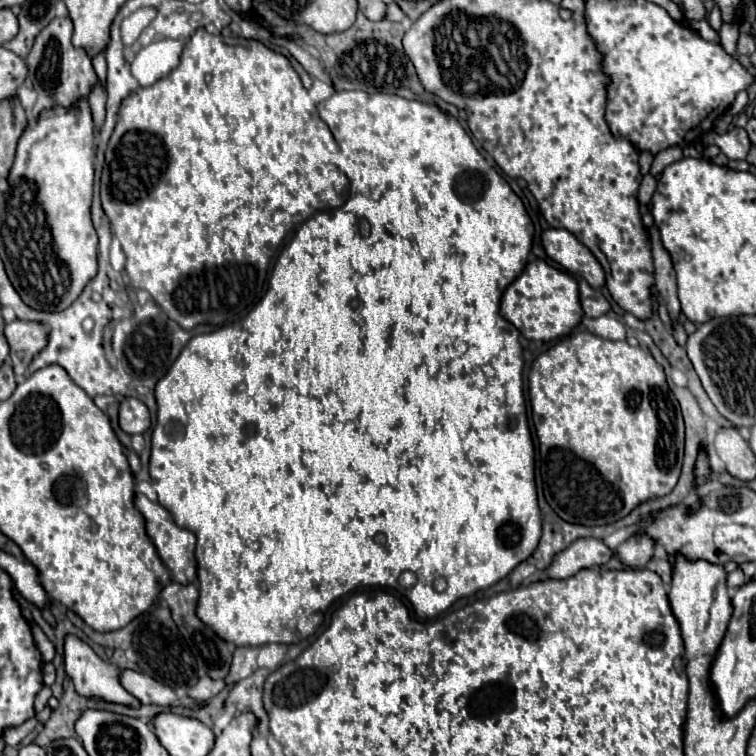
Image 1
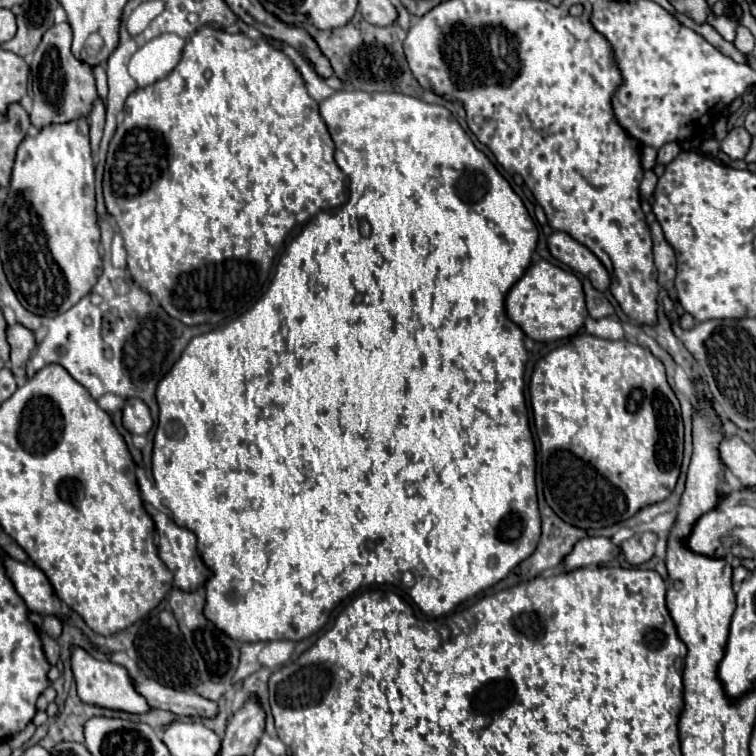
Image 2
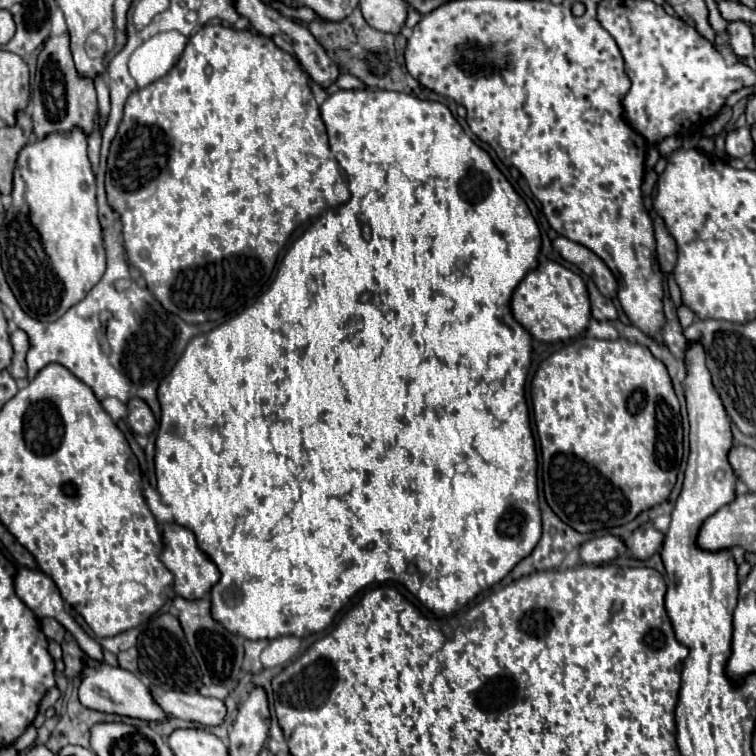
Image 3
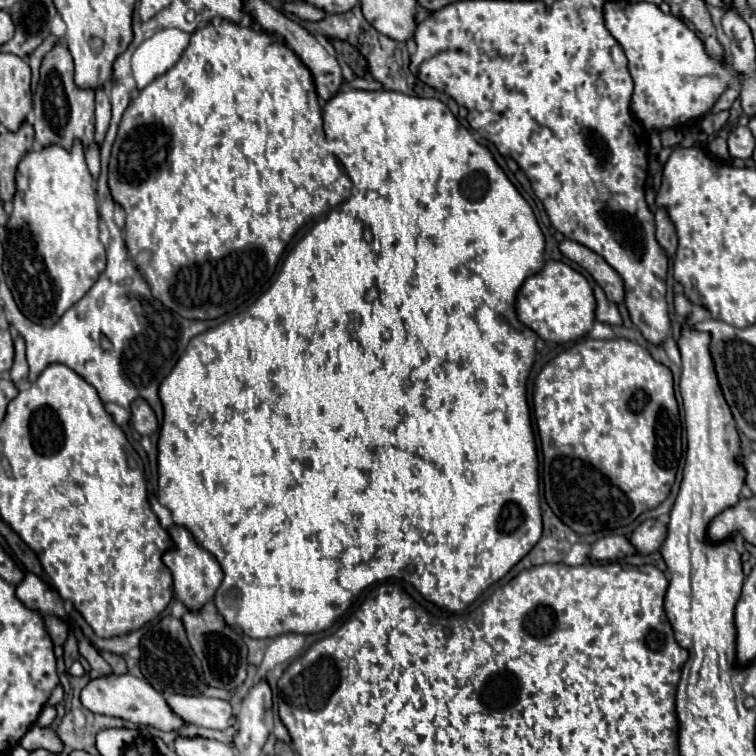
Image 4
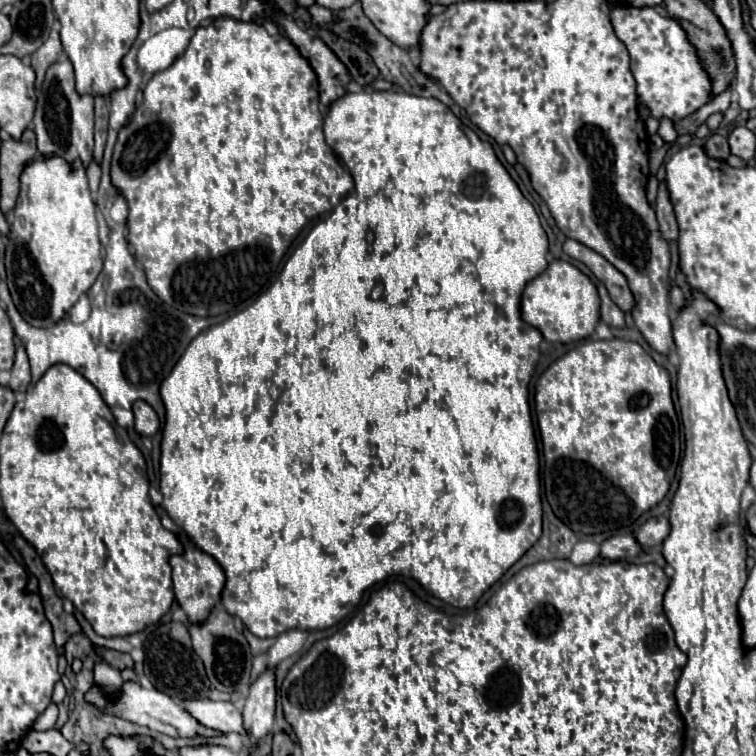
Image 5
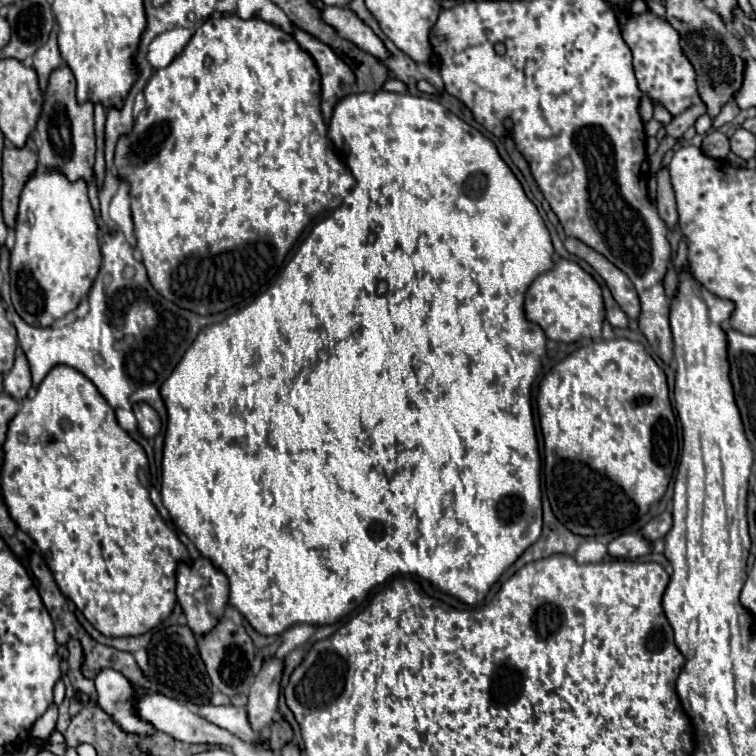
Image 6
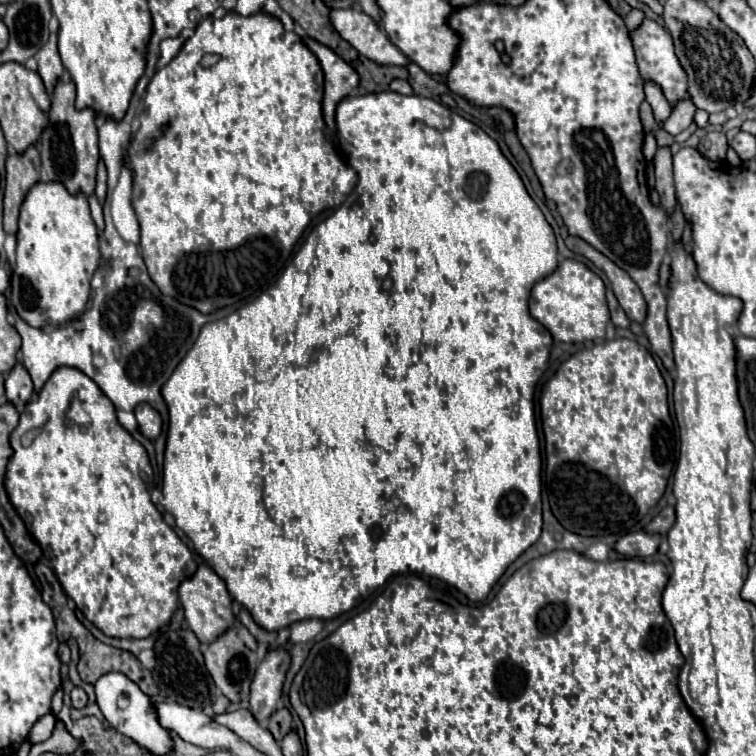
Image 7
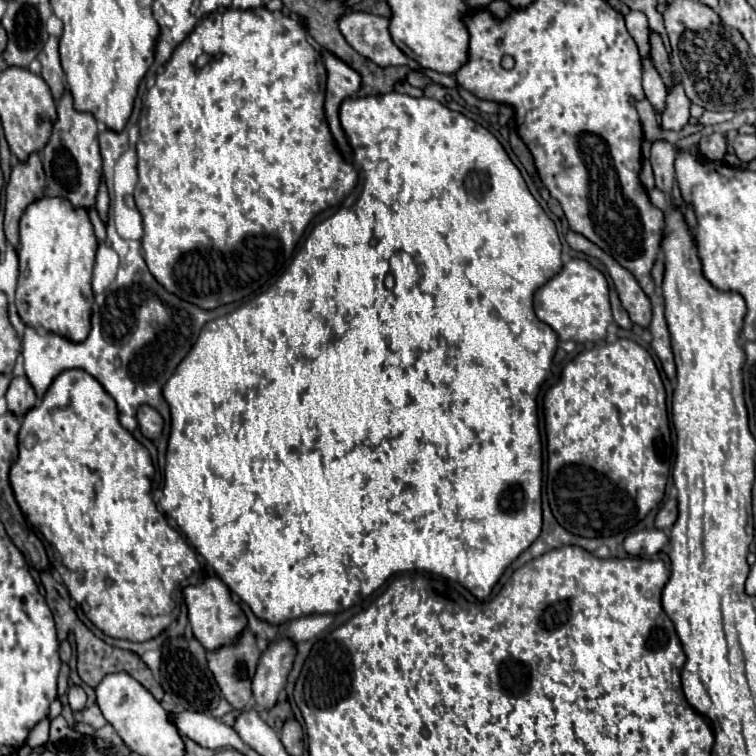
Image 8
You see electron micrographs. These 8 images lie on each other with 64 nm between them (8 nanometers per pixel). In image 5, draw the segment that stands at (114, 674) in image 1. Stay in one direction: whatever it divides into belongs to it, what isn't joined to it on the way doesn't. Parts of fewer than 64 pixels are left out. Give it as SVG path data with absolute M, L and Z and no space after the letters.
M126 682L122 686L122 696L118 700L108 700L106 694L98 686L88 690L84 698L90 704L98 704L98 708L102 708L104 712L114 712L116 716L122 716L124 720L130 720L130 722L140 724L140 726L148 726L148 728L158 730L162 734L168 734L172 738L194 738L194 736L214 738L214 736L222 736L222 732L202 726L196 718L190 716L190 712L184 706L176 704L170 696L166 696L166 694L154 690L154 688L144 688L138 682Z

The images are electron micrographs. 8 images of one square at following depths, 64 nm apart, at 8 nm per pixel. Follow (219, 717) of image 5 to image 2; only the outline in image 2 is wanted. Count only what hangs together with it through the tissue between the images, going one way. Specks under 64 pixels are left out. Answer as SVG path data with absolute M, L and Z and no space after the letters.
M136 680L138 692L148 700L152 708L170 710L176 716L198 716L198 718L216 718L218 716L218 702L206 700L196 692L178 692L168 686L160 686L154 680Z

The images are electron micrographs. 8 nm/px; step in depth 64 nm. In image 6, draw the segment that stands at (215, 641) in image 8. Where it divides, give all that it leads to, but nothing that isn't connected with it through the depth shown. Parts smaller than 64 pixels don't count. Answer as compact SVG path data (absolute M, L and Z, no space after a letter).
M198 558L192 564L180 564L178 566L178 576L176 576L176 596L178 602L186 614L188 626L192 628L192 632L196 636L204 636L206 632L210 632L220 618L224 616L226 604L228 604L228 580L226 576L216 570L210 560L206 558Z

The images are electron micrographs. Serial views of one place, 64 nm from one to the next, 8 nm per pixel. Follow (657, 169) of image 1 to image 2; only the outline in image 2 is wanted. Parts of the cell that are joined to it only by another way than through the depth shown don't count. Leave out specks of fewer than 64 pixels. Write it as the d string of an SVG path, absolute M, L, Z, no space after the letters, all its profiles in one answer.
M678 142L664 144L664 146L658 150L658 164L668 164L670 160L674 160L674 156L678 156L678 152L680 152L680 144L678 144Z

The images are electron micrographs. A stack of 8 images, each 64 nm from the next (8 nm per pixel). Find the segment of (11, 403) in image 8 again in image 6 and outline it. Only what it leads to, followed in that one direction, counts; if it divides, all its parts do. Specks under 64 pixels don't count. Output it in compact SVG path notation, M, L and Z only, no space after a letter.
M18 350L16 352L16 364L4 378L4 392L16 400L24 400L30 388L32 388L30 366L28 366L28 360L22 354L22 350Z

